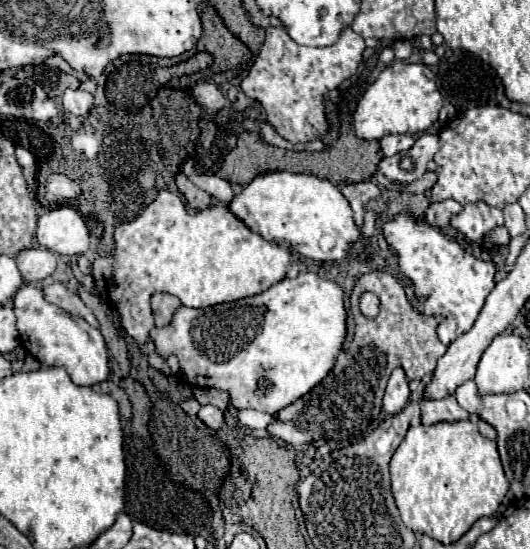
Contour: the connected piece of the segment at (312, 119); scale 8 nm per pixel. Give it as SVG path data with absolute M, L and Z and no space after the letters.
M268 27L266 41L260 49L250 73L242 79L240 89L260 101L268 115L268 123L288 141L314 141L324 135L328 125L324 117L324 95L336 89L344 79L352 77L362 61L364 39L350 27L344 27L338 41L330 47L306 47L292 43L284 27Z

